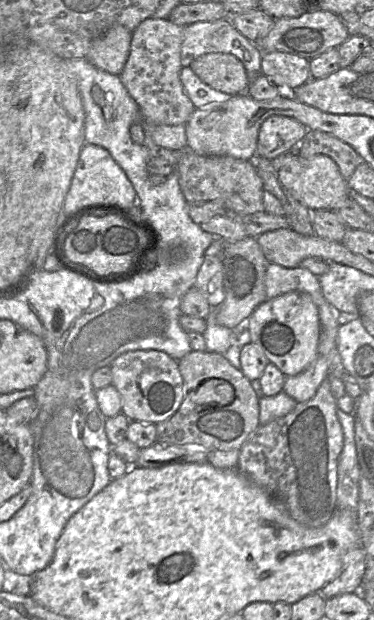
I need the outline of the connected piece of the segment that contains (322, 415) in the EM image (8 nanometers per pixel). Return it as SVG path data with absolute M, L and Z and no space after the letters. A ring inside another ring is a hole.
M328 378L306 402L297 403L285 416L260 425L240 447L237 469L252 483L261 487L276 502L280 502L298 523L319 528L336 511L338 458L343 448L343 429L336 415L336 400Z

